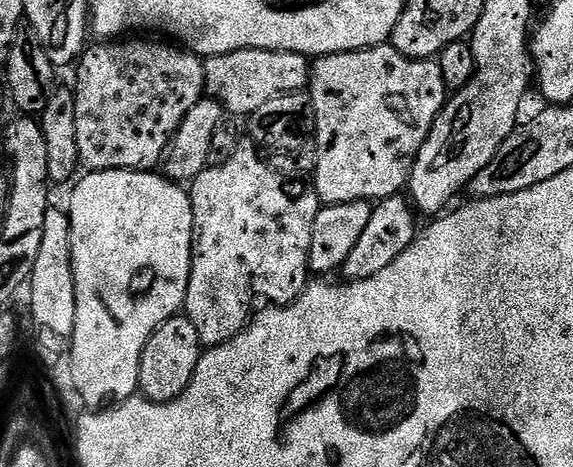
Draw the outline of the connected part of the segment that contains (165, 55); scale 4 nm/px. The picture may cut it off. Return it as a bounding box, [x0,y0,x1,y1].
[74,39,206,173]

